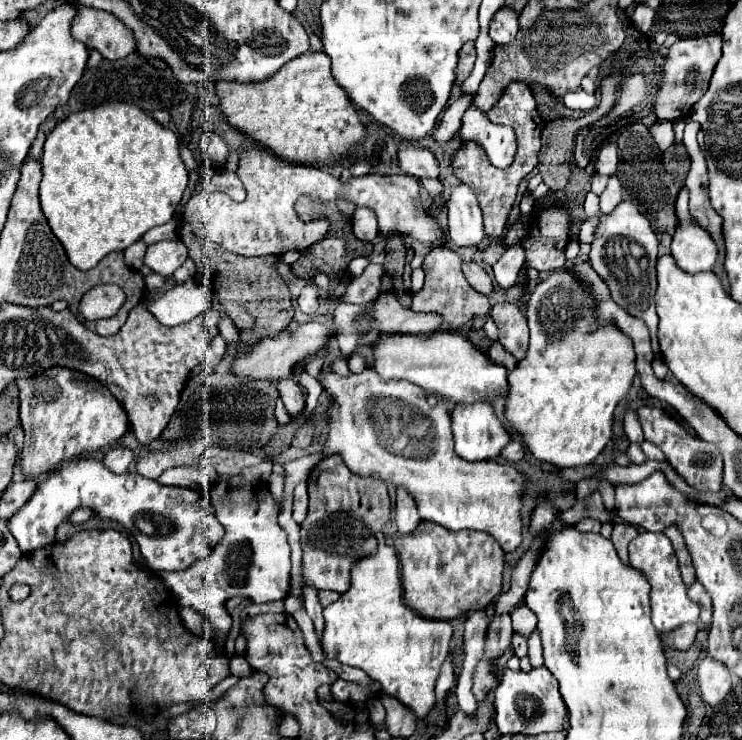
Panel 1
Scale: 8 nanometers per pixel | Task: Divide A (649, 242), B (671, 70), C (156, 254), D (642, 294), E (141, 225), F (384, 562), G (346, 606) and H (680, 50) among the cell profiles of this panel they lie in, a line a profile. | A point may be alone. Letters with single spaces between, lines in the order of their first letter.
A D
B H
C
E
F G

